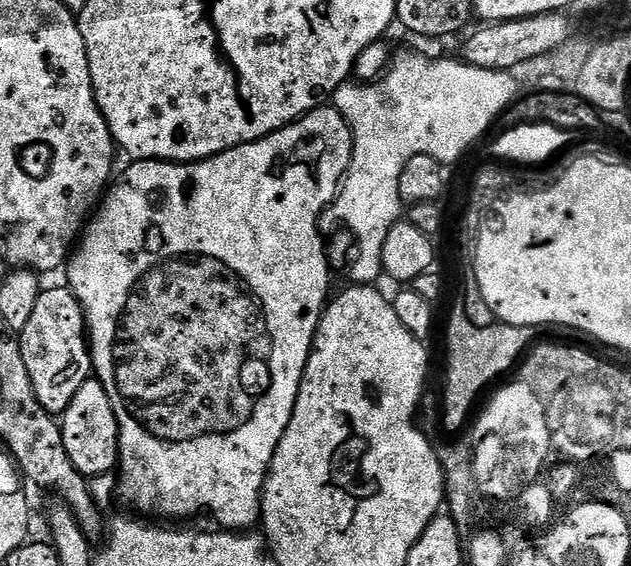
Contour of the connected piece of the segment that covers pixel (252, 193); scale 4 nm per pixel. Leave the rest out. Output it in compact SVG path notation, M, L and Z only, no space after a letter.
M319 109L309 111L271 135L222 151L211 159L200 159L196 163L172 163L156 159L131 162L122 180L118 184L115 182L105 192L96 214L89 220L84 234L73 248L65 271L70 278L70 291L80 301L82 311L86 314L93 374L104 385L108 401L112 401L112 409L116 413L117 470L120 472L116 495L119 500L126 499L128 506L135 507L130 509L139 516L182 521L178 519L211 515L221 530L239 533L249 532L259 526L266 470L270 468L276 445L280 445L280 437L284 437L284 429L288 429L288 421L294 412L304 369L314 344L314 334L332 295L330 259L326 256L326 243L322 240L324 231L320 226L322 212L337 199L342 180L350 170L353 152L354 134L341 113L333 109Z

